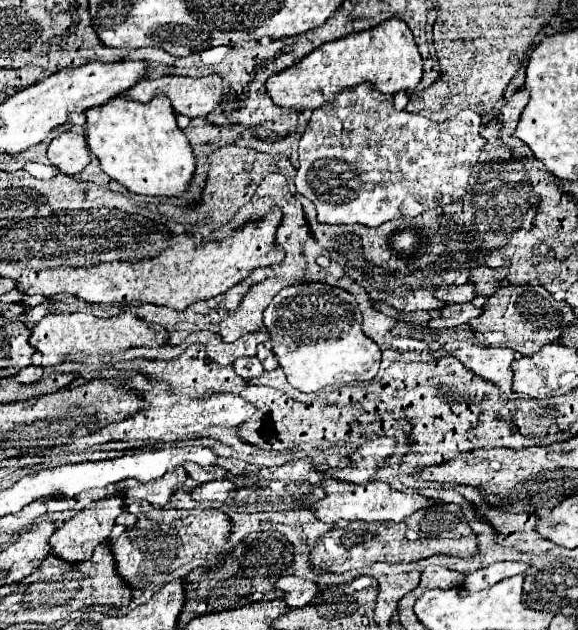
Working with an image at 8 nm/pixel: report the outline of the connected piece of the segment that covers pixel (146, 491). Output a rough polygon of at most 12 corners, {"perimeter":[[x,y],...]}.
{"perimeter":[[178,466],[160,480],[126,480],[126,500],[148,500],[164,508],[188,472]]}

